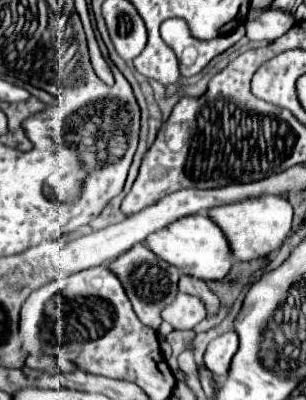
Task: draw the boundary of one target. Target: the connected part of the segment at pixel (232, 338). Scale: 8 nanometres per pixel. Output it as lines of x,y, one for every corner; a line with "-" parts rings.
227,331
219,337
215,337
207,349
205,349
205,355
203,355
203,363
205,367
215,373
217,381
223,383
225,377
227,377
227,371
229,371
229,365
231,365
231,359
237,351
237,333
235,331

